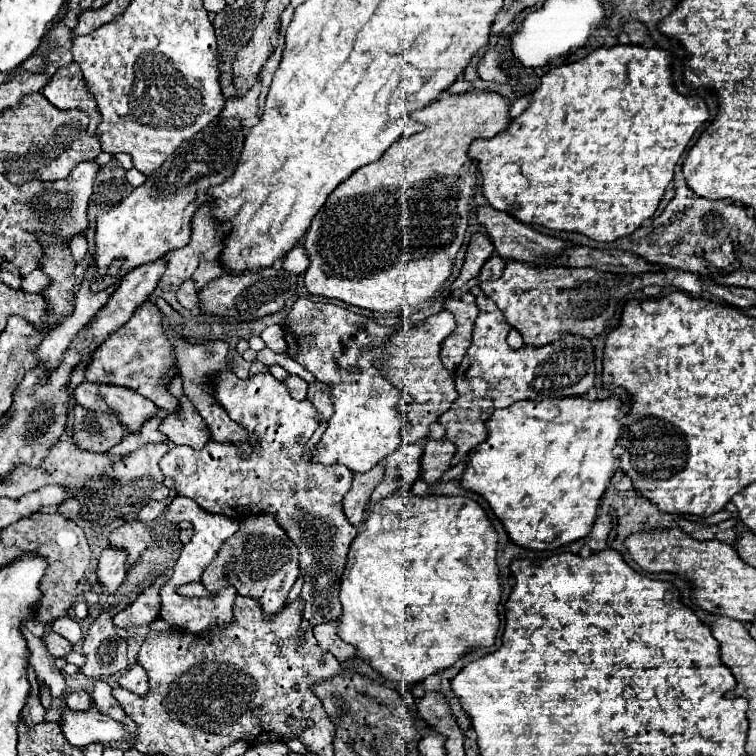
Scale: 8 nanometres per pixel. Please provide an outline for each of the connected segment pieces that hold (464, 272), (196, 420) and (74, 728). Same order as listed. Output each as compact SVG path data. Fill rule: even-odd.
M473 232L469 246L467 246L467 254L465 254L465 264L461 268L461 276L453 282L453 286L449 288L449 292L445 290L445 296L451 296L453 290L461 288L465 282L469 282L471 278L475 278L481 270L481 266L485 264L485 260L495 252L491 238L485 232Z
M177 376L173 380L169 390L173 392L173 396L177 396L181 400L181 408L175 414L169 414L163 420L161 432L173 444L187 444L195 450L201 450L211 440L211 432L207 430L207 424L201 418L201 414L197 412L197 408L187 398L183 398L183 380L181 380L181 376Z
M65 708L61 720L63 736L71 746L77 748L85 748L89 744L115 746L127 736L127 730L121 722L115 722L109 716L101 716L97 708L91 708L87 712L71 712Z

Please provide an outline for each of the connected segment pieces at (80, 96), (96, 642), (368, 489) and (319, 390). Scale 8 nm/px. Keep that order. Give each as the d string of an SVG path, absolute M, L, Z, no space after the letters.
M71 62L59 68L45 84L43 94L59 110L73 110L73 108L83 110L89 116L87 132L95 134L101 122L101 112L97 112L97 102L93 100L93 94L89 92L83 72L77 62Z
M103 610L99 618L89 626L83 640L83 654L87 662L81 666L85 676L99 678L125 672L127 662L127 640L117 634L113 614Z
M377 464L365 474L353 474L353 486L343 498L343 512L351 524L361 524L375 486L383 480L385 466Z
M313 382L313 384L309 384L307 400L309 400L311 404L315 404L315 408L317 408L317 420L319 420L319 422L325 422L325 420L331 418L333 408L331 408L329 390L327 390L325 384L321 384L321 382Z

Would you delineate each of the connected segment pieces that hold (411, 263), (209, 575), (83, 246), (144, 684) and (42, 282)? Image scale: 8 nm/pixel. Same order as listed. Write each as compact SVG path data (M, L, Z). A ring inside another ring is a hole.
M493 90L445 94L417 112L417 122L425 124L423 132L401 136L381 160L359 168L345 184L339 184L305 234L305 248L311 260L305 272L309 294L337 298L371 312L397 314L431 302L451 276L455 254L463 244L469 212L473 210L477 162L469 156L469 146L477 136L489 138L509 128L513 120L509 106L509 100Z
M259 514L243 520L241 528L229 540L225 540L213 564L209 564L209 568L203 572L201 582L209 592L219 590L225 584L233 584L241 596L255 598L263 606L265 614L273 616L279 608L283 608L297 576L299 576L297 546L293 544L293 540L289 540L289 536L285 536L285 530L277 524L277 518L273 514ZM231 558L237 560L233 578L225 576L225 564Z
M75 236L73 240L71 240L71 244L69 244L69 250L71 250L71 256L73 256L73 260L75 262L79 262L79 260L83 260L85 258L85 254L87 254L87 240L81 236Z
M139 664L131 666L131 668L119 678L119 684L121 684L121 688L125 688L125 690L137 694L137 696L147 696L147 692L149 692L147 672L145 672Z
M37 268L37 270L33 270L31 274L27 274L23 278L21 290L23 292L29 292L29 294L41 294L45 290L45 286L49 286L49 284L51 284L49 276L41 268Z

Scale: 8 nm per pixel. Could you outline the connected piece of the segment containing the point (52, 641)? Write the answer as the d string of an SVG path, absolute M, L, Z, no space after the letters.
M55 632L45 634L45 636L43 636L43 642L45 642L45 646L47 646L47 650L49 650L49 654L51 654L53 658L65 658L65 656L71 652L69 640L57 636Z

